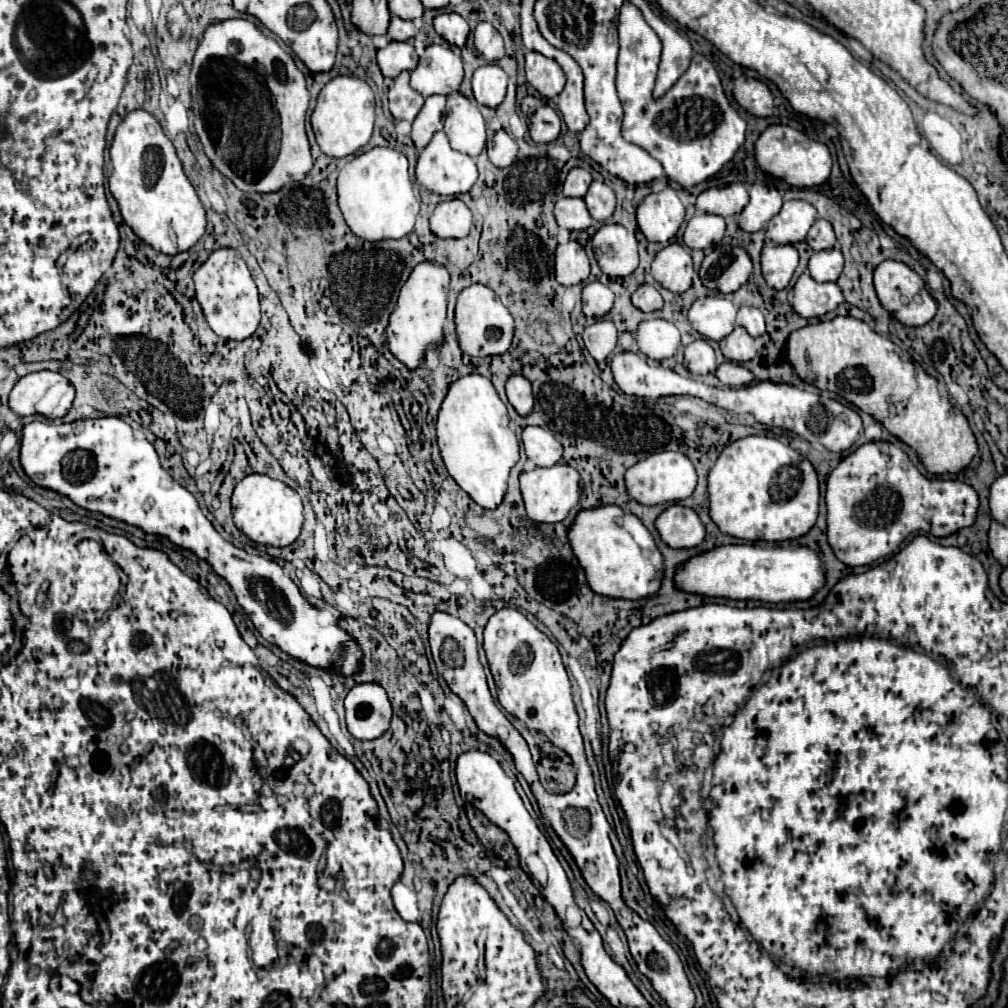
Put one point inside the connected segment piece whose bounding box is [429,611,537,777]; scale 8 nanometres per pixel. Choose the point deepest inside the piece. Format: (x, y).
(460, 667)

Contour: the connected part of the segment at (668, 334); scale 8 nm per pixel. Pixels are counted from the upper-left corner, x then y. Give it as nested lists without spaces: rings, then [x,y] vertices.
[[[665,319],[641,321],[637,329],[637,345],[649,359],[669,359],[679,347],[679,329]]]

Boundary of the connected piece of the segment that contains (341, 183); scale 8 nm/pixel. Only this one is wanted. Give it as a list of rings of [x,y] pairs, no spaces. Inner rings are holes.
[[[375,147],[349,161],[337,177],[339,209],[347,227],[365,241],[401,239],[413,231],[419,199],[413,193],[413,185],[407,173],[407,157],[395,149]]]

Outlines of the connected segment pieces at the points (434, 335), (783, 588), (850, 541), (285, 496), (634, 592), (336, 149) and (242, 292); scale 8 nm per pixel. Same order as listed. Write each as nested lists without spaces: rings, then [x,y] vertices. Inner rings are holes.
[[[429,261],[419,263],[409,275],[407,283],[401,287],[397,307],[389,315],[385,339],[393,357],[411,371],[415,371],[421,365],[421,357],[425,357],[429,349],[439,349],[445,341],[447,289],[449,289],[447,269]]]
[[[727,545],[689,559],[679,567],[675,583],[679,589],[707,597],[755,599],[765,603],[809,601],[813,593],[825,587],[825,567],[811,547],[777,547],[777,545]]]
[[[871,441],[847,455],[827,479],[827,539],[835,551],[835,557],[849,567],[871,565],[873,561],[897,551],[901,541],[915,531],[931,533],[933,537],[949,537],[963,527],[971,527],[977,519],[979,495],[977,491],[959,479],[929,479],[917,471],[909,455],[889,443]]]
[[[247,475],[237,483],[232,497],[232,516],[237,529],[241,529],[251,541],[271,547],[287,547],[291,545],[301,531],[303,525],[303,503],[295,489],[289,485],[271,479],[269,475]]]
[[[617,505],[581,511],[569,531],[569,541],[595,593],[627,601],[639,601],[659,593],[665,577],[665,561],[653,535],[633,513]]]
[[[351,75],[331,79],[319,93],[317,105],[311,115],[311,127],[315,131],[321,151],[329,157],[347,157],[365,147],[373,133],[375,99],[367,81]]]
[[[215,249],[207,261],[193,275],[197,301],[203,309],[209,327],[227,339],[247,339],[255,333],[261,311],[259,311],[259,293],[253,283],[253,277],[235,249]]]

